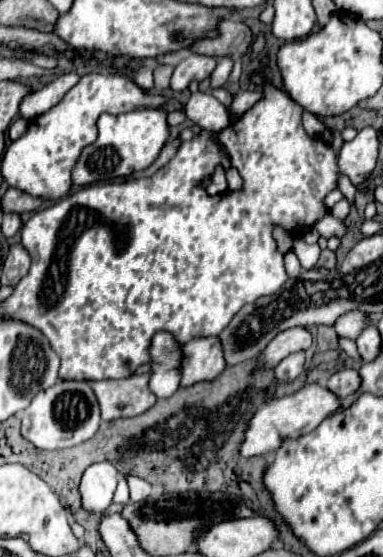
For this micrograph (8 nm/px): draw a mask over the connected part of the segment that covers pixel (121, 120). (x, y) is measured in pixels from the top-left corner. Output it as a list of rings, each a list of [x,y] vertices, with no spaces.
[[[139,107],[127,113],[119,115],[109,115],[103,113],[97,119],[97,139],[95,143],[83,147],[73,173],[71,181],[77,187],[91,185],[91,183],[107,183],[107,181],[117,181],[123,179],[131,173],[147,169],[163,149],[167,137],[169,137],[169,125],[167,125],[167,113],[163,109],[149,109],[149,107]]]

